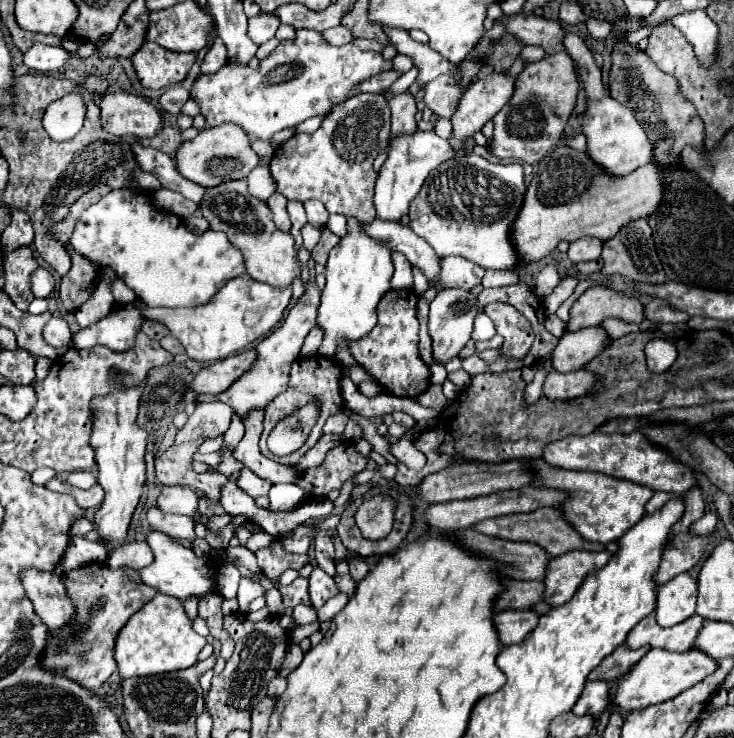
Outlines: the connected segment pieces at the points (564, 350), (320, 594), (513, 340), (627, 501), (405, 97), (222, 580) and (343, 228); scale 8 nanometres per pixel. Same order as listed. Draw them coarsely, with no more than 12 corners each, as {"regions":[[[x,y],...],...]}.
{"regions":[[[604,328],[566,332],[552,350],[558,372],[584,368],[606,346]],[[322,570],[310,574],[310,602],[320,608],[336,596],[334,580]],[[488,304],[501,348],[481,352],[493,362],[521,360],[534,340],[528,320],[510,304]],[[532,460],[546,488],[590,542],[620,540],[652,490],[600,472]],[[404,92],[388,100],[392,138],[416,132],[416,102]],[[232,564],[218,570],[218,590],[236,596],[240,572]],[[330,216],[330,232],[338,238],[348,236],[348,218]]]}

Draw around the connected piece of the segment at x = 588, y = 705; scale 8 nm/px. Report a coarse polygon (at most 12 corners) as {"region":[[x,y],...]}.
{"region":[[608,682],[584,686],[572,712],[598,718],[608,708]]}

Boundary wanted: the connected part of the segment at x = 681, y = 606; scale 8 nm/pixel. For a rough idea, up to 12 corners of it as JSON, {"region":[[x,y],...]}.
{"region":[[678,574],[658,588],[656,620],[674,626],[696,610],[698,584]]}

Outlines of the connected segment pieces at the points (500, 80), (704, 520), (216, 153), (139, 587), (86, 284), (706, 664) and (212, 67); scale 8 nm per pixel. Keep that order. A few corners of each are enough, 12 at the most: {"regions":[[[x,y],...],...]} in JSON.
{"regions":[[[492,70],[462,96],[450,144],[494,118],[518,76]],[[707,511],[690,526],[693,535],[703,537],[715,529],[717,513]],[[236,124],[202,130],[174,158],[204,188],[260,164]],[[96,562],[64,574],[78,608],[44,668],[96,690],[114,642],[156,590]],[[72,248],[72,268],[62,278],[60,300],[76,310],[96,288],[98,268]],[[652,648],[610,700],[642,710],[718,670],[698,648]],[[216,36],[200,70],[212,74],[228,64],[224,42]]]}

